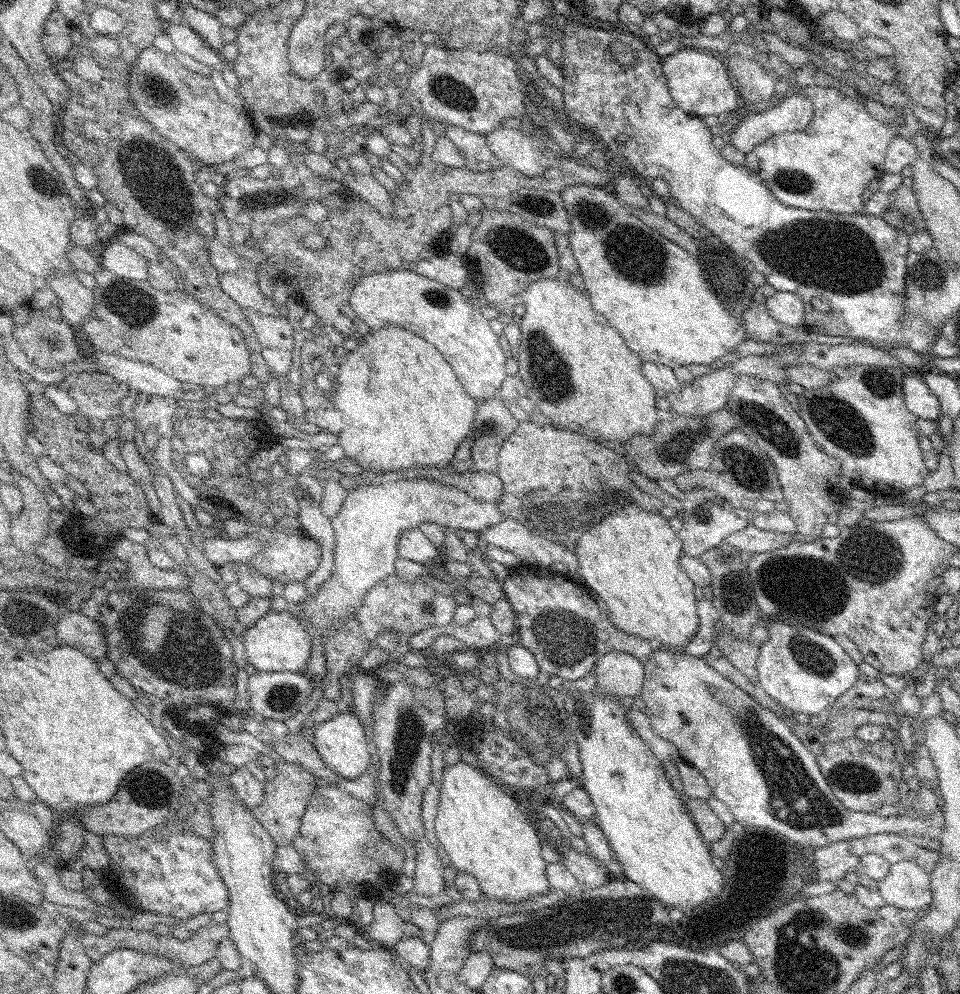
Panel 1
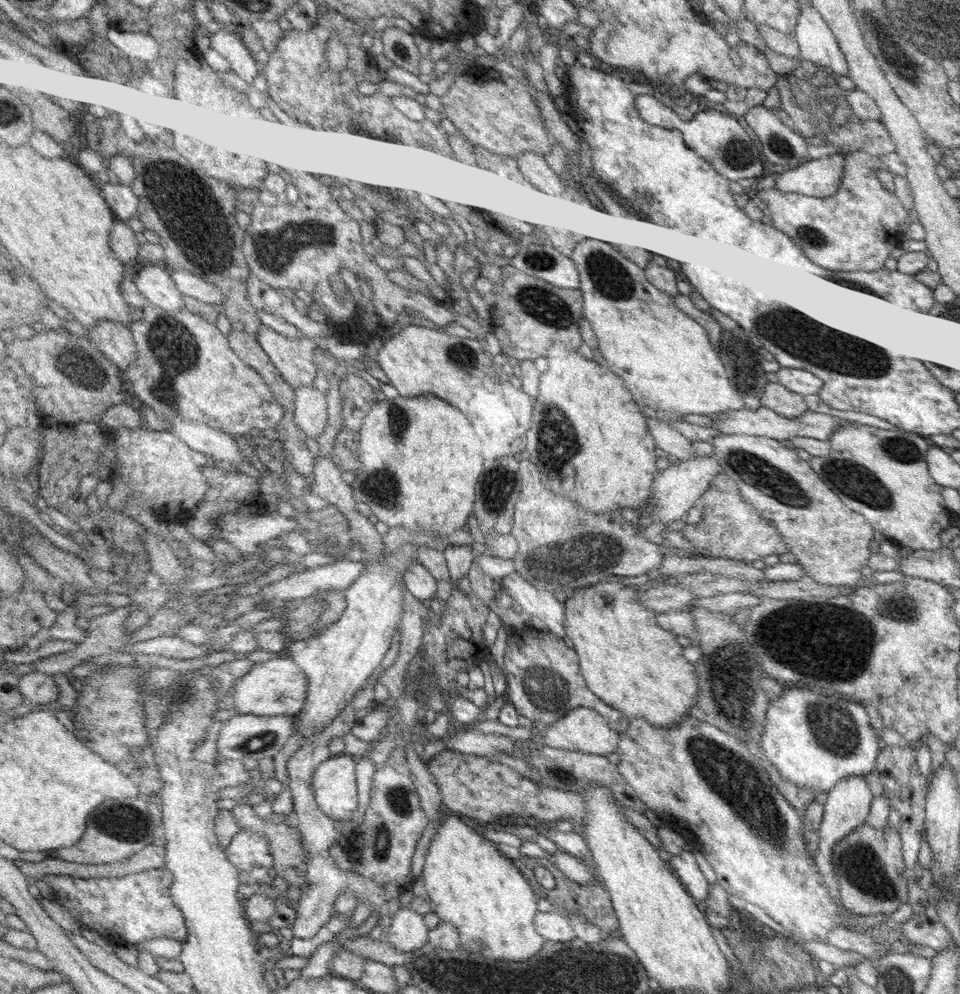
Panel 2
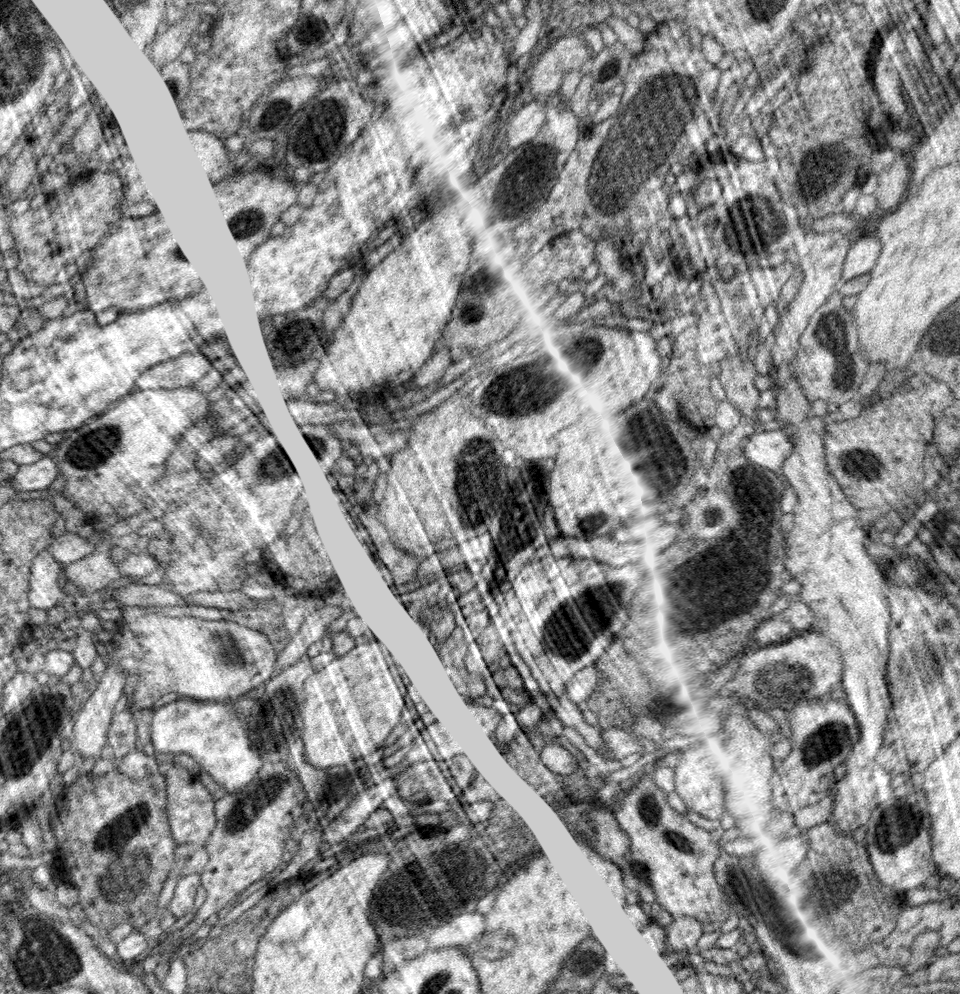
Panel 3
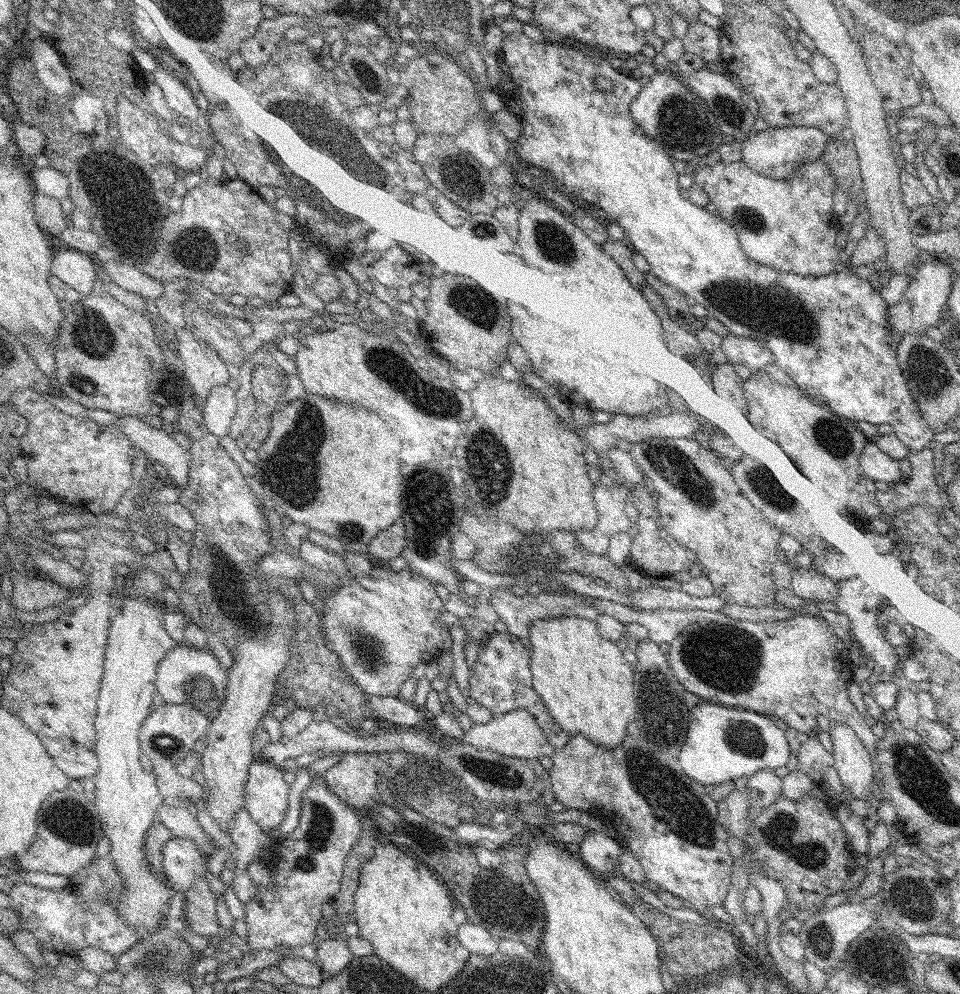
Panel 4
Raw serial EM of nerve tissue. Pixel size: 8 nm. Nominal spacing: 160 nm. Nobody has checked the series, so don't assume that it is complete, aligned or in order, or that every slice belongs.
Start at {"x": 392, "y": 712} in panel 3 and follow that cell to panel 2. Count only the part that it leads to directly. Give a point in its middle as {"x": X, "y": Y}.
{"x": 630, "y": 664}

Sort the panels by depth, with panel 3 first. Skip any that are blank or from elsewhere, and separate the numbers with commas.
3, 4, 2, 1

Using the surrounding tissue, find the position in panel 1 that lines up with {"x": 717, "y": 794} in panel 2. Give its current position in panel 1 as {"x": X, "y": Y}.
{"x": 724, "y": 728}

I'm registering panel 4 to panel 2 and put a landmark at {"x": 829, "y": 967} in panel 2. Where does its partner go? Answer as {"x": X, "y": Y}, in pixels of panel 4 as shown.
{"x": 746, "y": 935}

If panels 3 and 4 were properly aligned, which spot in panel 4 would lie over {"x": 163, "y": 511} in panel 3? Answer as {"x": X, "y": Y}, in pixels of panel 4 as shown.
{"x": 770, "y": 517}

